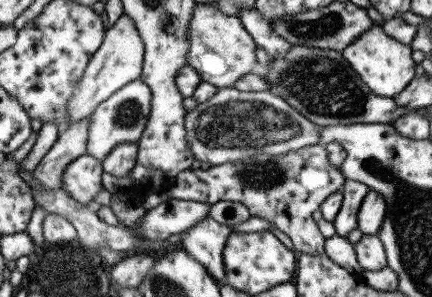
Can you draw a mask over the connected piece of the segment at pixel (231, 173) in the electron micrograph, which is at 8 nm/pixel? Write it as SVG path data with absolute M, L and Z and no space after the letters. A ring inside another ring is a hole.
M312 144L278 156L261 153L245 160L210 166L206 170L189 168L175 175L173 185L168 187L165 194L167 198L193 200L209 205L219 201L240 202L247 207L250 216L267 220L274 228L286 234L293 243L293 250L303 254L323 254L325 239L319 232L316 222L311 219L311 214L330 194L343 186L344 179L341 167L333 166L329 162L324 145Z

